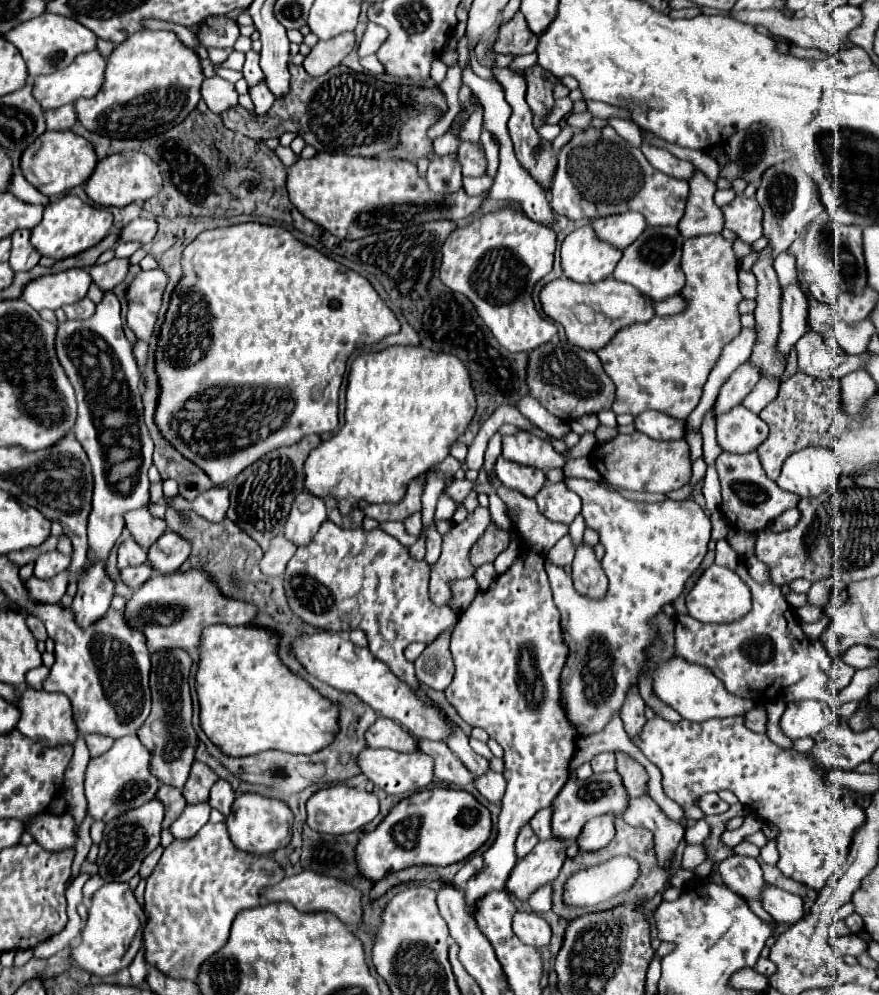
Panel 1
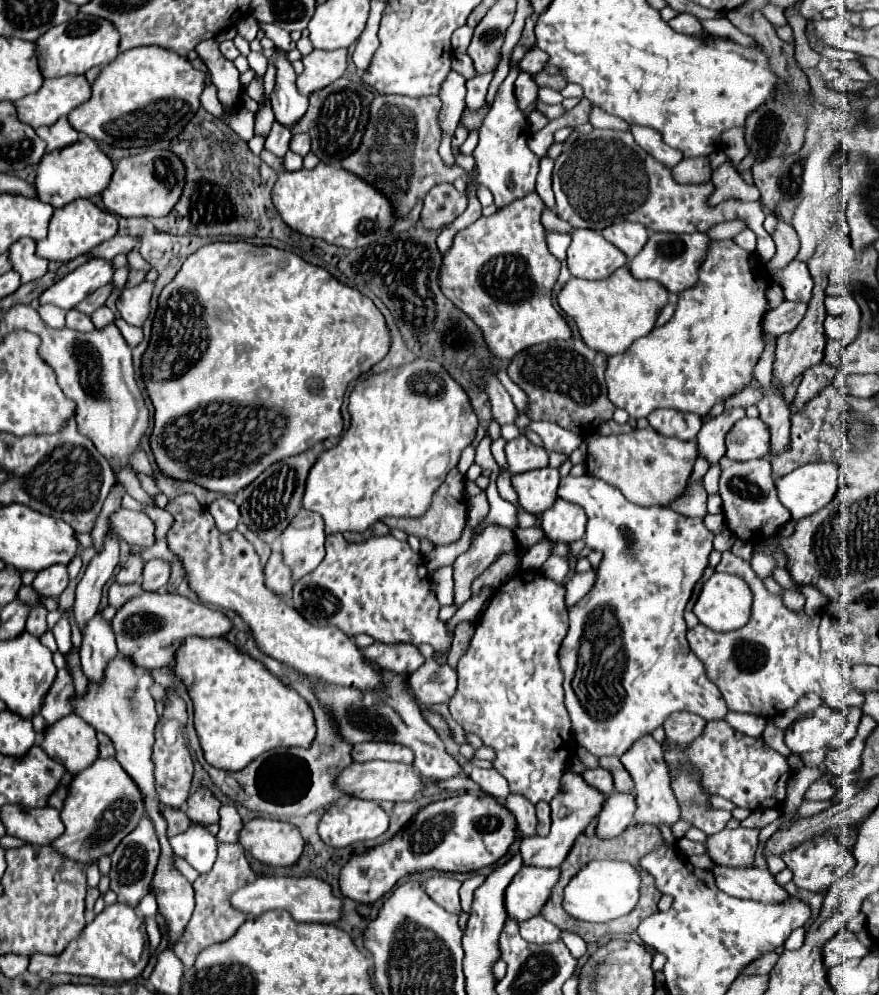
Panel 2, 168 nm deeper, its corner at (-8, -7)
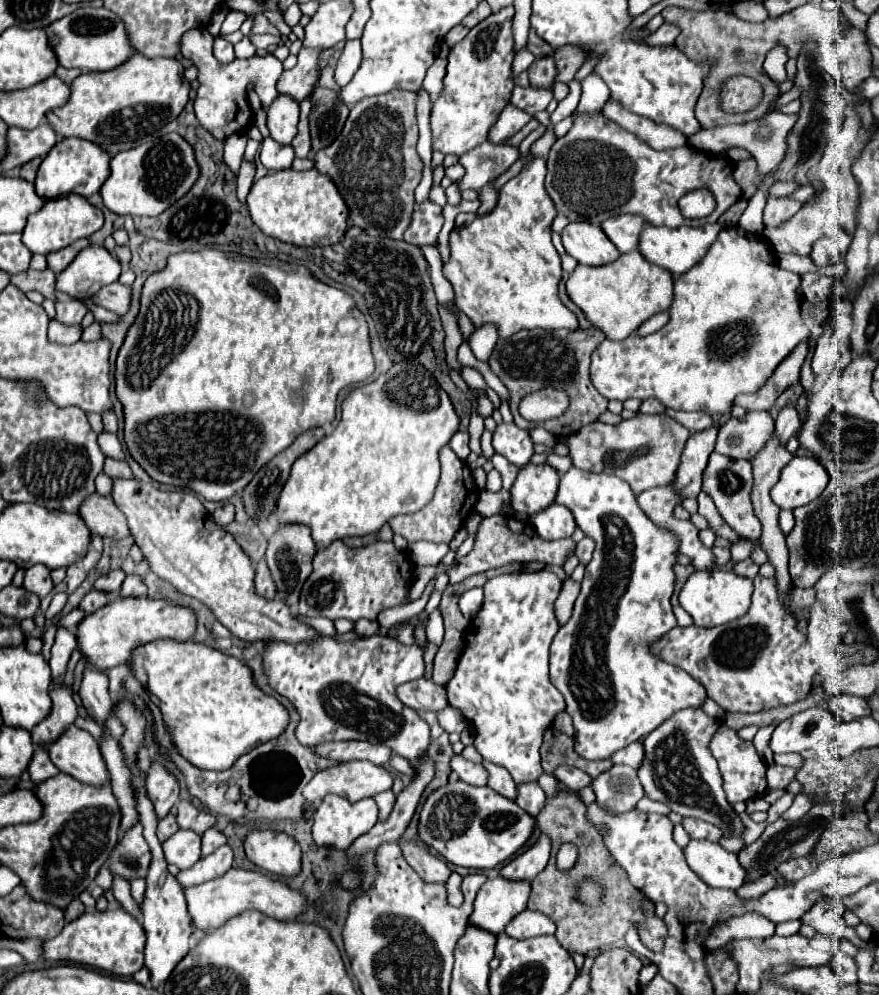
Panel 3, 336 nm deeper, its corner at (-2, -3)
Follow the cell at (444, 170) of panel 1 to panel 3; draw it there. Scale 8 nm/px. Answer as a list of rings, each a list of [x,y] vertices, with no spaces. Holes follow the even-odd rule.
[[[426,198],[422,204],[416,206],[416,210],[412,214],[412,222],[404,234],[404,240],[412,242],[416,246],[436,244],[442,224],[444,224],[442,206],[432,202],[430,198]]]

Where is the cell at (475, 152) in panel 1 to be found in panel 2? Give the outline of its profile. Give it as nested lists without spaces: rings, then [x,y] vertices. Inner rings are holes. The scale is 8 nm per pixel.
[[[376,96],[370,104],[370,120],[366,124],[366,132],[362,136],[360,146],[340,160],[344,170],[350,170],[358,178],[366,180],[378,192],[386,194],[390,204],[394,206],[394,216],[404,218],[410,214],[414,204],[426,196],[432,186],[442,182],[452,182],[458,176],[466,176],[466,172],[458,166],[444,166],[438,156],[440,146],[440,126],[438,126],[440,98],[438,96]]]

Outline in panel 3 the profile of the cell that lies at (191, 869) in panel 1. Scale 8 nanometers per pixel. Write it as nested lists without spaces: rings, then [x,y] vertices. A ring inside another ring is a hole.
[[[224,844],[218,850],[214,850],[210,856],[200,858],[190,870],[182,870],[176,878],[184,888],[204,884],[212,878],[218,878],[220,874],[226,874],[228,868],[232,868],[232,860],[234,860],[232,848]]]

